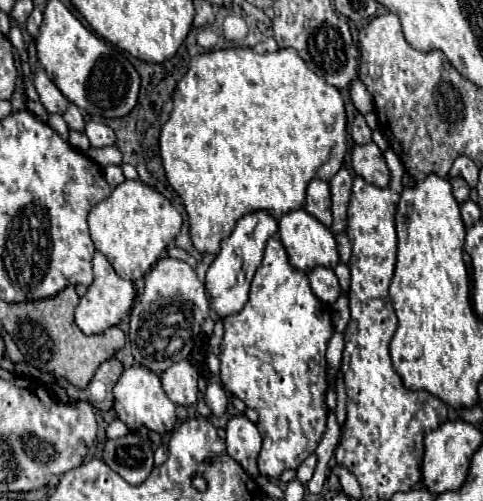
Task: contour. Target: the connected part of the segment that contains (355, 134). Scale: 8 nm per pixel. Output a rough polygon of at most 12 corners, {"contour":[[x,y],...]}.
{"contour":[[361,113],[351,123],[351,137],[361,145],[371,141],[371,129]]}

